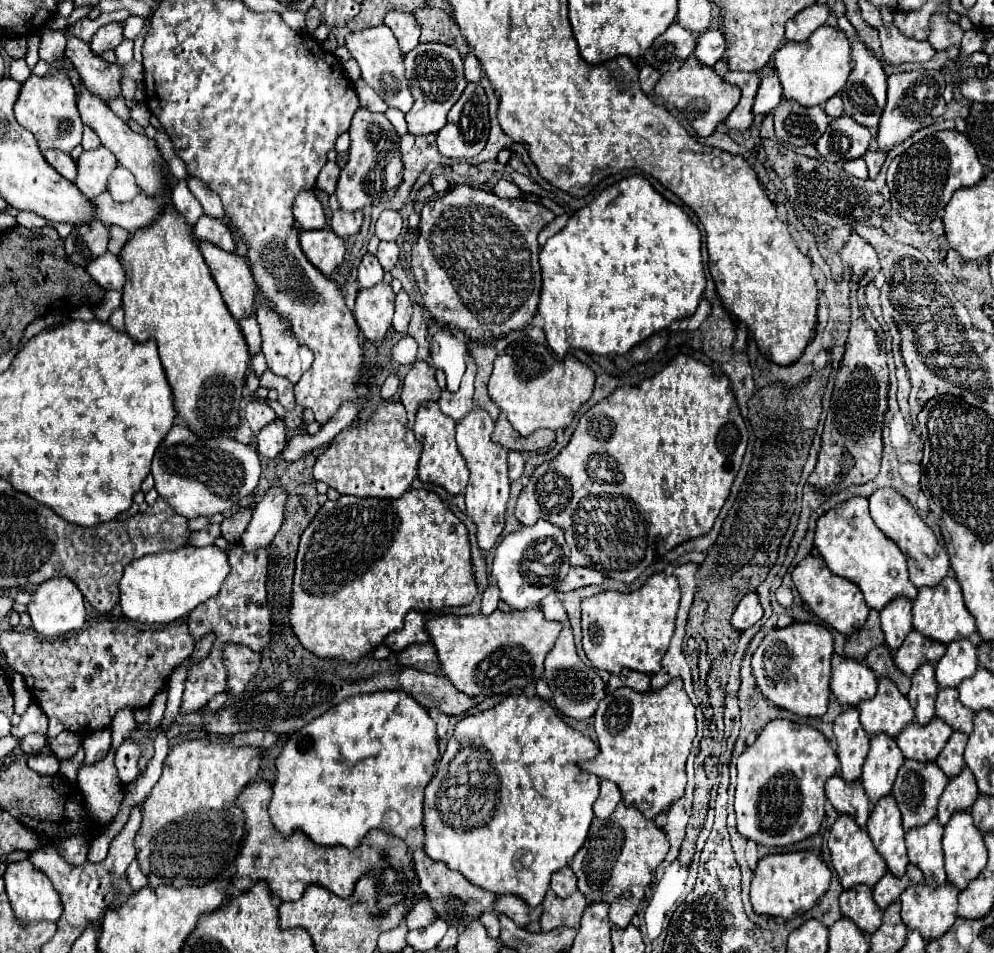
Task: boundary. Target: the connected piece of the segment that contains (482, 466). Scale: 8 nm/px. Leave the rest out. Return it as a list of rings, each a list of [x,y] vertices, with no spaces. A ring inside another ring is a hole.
[[[483,410],[469,412],[457,424],[457,446],[471,472],[465,490],[467,516],[477,526],[477,544],[481,550],[491,550],[499,540],[505,526],[505,508],[509,502],[509,478],[507,478],[507,450],[491,440],[493,420]]]

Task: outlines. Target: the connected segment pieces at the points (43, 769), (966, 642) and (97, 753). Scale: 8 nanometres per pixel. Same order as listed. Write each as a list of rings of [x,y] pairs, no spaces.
[[[41,754],[41,756],[31,756],[27,760],[29,768],[41,776],[56,775],[60,762],[53,754]]]
[[[969,638],[947,644],[945,656],[935,664],[937,684],[943,688],[957,688],[965,678],[977,672],[977,648]]]
[[[105,728],[105,730],[99,730],[91,736],[87,736],[83,740],[83,748],[85,748],[85,764],[95,764],[99,760],[105,758],[107,750],[111,746],[111,730]]]

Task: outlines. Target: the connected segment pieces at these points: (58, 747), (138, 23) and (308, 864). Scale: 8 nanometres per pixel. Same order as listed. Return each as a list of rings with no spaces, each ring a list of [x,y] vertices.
[[[61,732],[61,736],[49,740],[49,748],[59,760],[71,758],[79,750],[79,744],[81,744],[81,738],[73,732]]]
[[[129,16],[123,26],[125,26],[125,38],[127,40],[135,40],[139,36],[139,32],[143,30],[143,24],[145,24],[145,18],[141,16]]]
[[[257,780],[249,784],[241,796],[237,798],[237,806],[245,814],[245,840],[241,844],[241,852],[235,858],[235,874],[231,876],[233,886],[239,892],[251,888],[257,880],[267,880],[271,892],[275,892],[281,900],[293,902],[299,900],[307,884],[319,884],[337,896],[347,896],[353,890],[353,884],[369,870],[383,870],[393,866],[395,870],[403,870],[403,884],[413,880],[411,862],[407,858],[407,846],[403,840],[395,840],[385,832],[371,832],[359,848],[339,848],[339,846],[321,846],[315,844],[303,832],[293,832],[291,836],[281,836],[281,832],[273,826],[267,814],[267,804],[272,799],[272,786],[267,780]]]

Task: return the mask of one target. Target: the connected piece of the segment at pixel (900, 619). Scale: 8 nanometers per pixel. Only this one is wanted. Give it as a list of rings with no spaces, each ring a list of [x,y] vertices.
[[[897,596],[881,610],[881,630],[885,634],[885,644],[891,650],[897,650],[903,644],[905,636],[913,630],[911,604],[913,602],[905,596]]]

